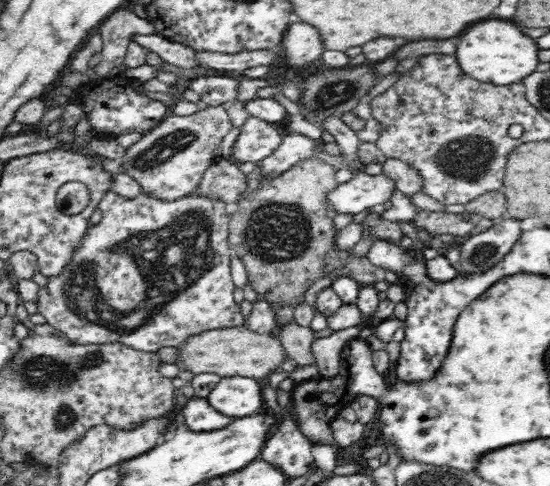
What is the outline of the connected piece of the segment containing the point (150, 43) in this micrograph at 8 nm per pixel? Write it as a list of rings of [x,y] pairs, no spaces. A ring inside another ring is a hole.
[[[132,34],[130,41],[157,53],[165,63],[167,62],[184,69],[199,66],[199,62],[194,60],[195,50],[191,46],[168,40],[162,34],[152,34],[152,36]]]

